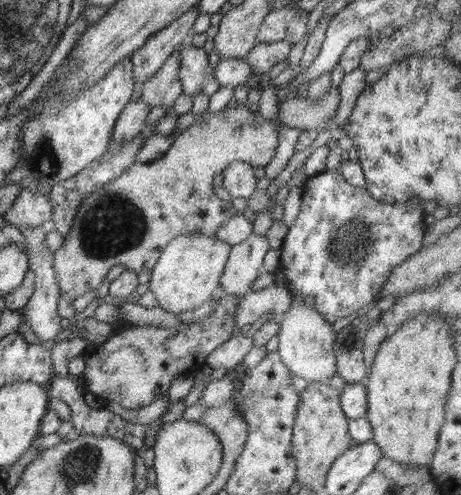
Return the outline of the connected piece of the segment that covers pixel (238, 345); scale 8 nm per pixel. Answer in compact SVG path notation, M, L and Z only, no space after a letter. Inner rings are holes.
M236 332L227 341L217 346L206 359L206 363L212 368L234 368L244 360L244 356L252 350L253 338Z

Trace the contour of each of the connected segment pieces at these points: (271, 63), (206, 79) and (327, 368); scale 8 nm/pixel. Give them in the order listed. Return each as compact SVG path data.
M287 41L259 43L244 59L255 74L268 74L276 64L286 61L292 46Z
M188 40L177 51L180 58L179 78L184 95L193 98L204 93L211 97L220 89L210 68L209 56L203 48L196 48Z
M294 297L289 309L279 316L278 349L282 362L291 373L310 383L325 383L337 374L333 351L336 332L314 307L306 306L302 297Z

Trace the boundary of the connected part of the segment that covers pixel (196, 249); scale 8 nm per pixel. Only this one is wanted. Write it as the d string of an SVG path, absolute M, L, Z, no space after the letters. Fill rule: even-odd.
M189 234L174 237L166 245L166 248L162 249L157 263L151 270L149 290L154 293L160 307L176 316L180 312L186 312L186 310L202 310L204 304L211 301L220 289L220 277L224 272L230 249L231 246L227 242L218 240L215 235Z

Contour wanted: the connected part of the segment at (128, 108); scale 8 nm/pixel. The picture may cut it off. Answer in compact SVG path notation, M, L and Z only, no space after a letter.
M142 98L132 100L126 105L119 114L113 133L110 150L116 150L122 143L132 140L140 133L140 130L146 126L146 115L150 110L150 106L146 102L142 102Z

